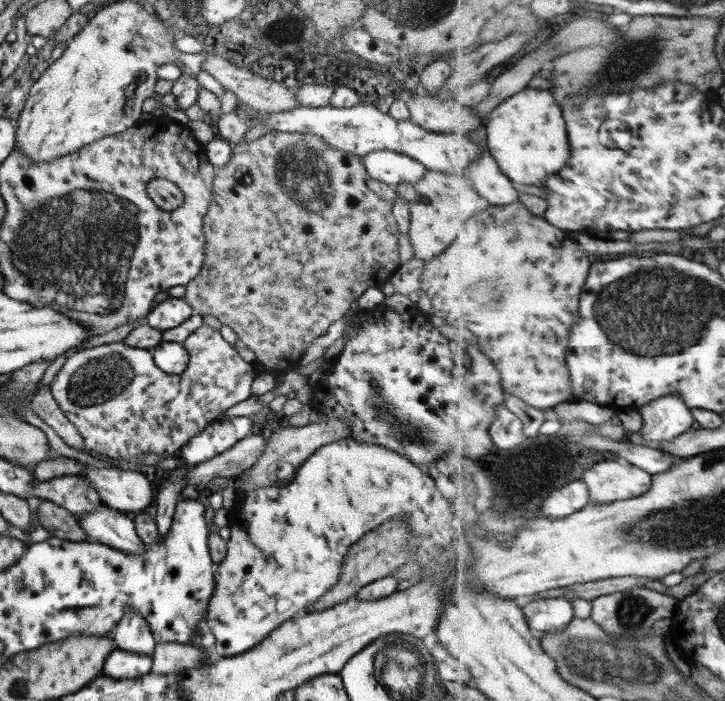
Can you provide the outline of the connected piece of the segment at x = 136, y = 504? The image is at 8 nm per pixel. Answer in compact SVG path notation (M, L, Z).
M89 467L78 475L98 491L104 504L120 512L140 514L154 502L153 483L145 473Z

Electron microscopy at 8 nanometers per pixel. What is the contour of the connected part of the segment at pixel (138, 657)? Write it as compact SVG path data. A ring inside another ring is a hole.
M116 649L106 658L102 675L114 679L131 679L149 673L152 665L153 660L150 655Z

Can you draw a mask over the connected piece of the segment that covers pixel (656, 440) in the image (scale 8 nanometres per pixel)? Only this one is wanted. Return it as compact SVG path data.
M670 394L640 408L645 419L645 427L640 432L644 446L659 449L662 442L672 442L686 434L697 421L692 410L678 394Z

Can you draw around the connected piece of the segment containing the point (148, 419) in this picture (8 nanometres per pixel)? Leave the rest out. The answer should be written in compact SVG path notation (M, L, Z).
M203 323L203 325L198 328L196 332L190 334L182 344L189 352L189 363L187 364L186 370L178 375L167 374L160 370L160 367L156 366L156 363L153 361L153 353L151 350L134 348L133 346L128 346L124 341L85 348L70 354L66 362L61 365L59 374L56 375L54 381L49 385L49 388L60 411L62 411L66 419L72 422L78 429L78 433L80 433L82 439L84 439L84 447L86 447L87 451L104 454L104 456L109 456L110 458L123 458L126 462L137 462L137 458L141 457L144 453L154 453L157 454L159 458L172 457L180 447L186 445L192 437L202 433L214 419L225 413L229 408L253 396L251 387L252 383L254 383L254 378L256 378L259 373L257 371L257 365L248 363L246 360L242 359L236 349L234 349L234 345L231 345L223 339L221 331Z

